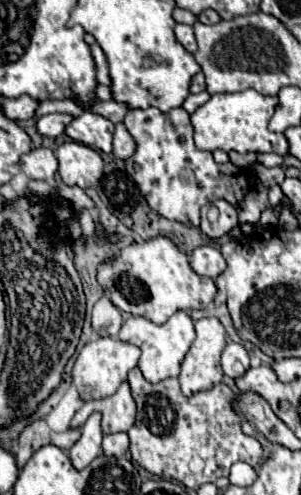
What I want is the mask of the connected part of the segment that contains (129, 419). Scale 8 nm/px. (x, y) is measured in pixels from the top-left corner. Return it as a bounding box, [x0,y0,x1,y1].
[71,382,135,436]

